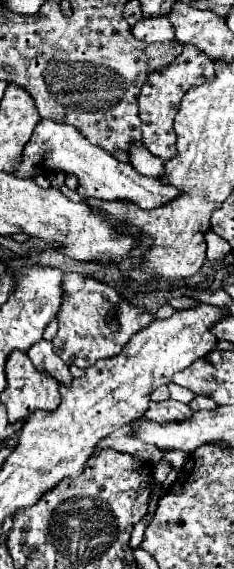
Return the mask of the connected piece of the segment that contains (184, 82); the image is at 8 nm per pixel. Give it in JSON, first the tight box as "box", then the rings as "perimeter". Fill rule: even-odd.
{"box":[140,44,214,160],"perimeter":[[[182,44],[182,54],[178,56],[178,60],[174,64],[168,64],[166,68],[160,68],[158,72],[152,72],[146,78],[146,84],[140,90],[142,142],[154,156],[160,156],[162,160],[170,160],[170,156],[174,156],[174,152],[178,152],[176,150],[176,132],[172,130],[172,124],[174,124],[174,116],[180,108],[180,100],[190,88],[204,84],[204,80],[210,80],[210,76],[214,76],[214,62],[206,54],[202,54],[198,48],[194,48],[190,44],[188,46]]]}

